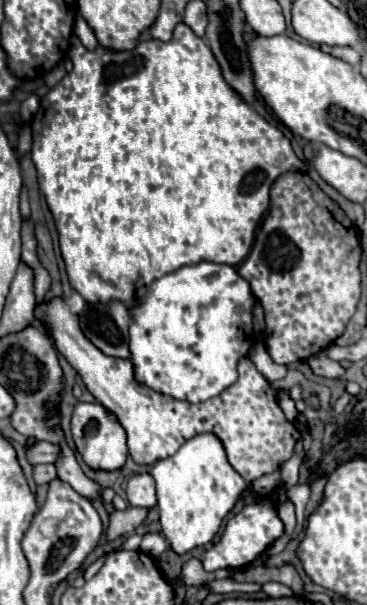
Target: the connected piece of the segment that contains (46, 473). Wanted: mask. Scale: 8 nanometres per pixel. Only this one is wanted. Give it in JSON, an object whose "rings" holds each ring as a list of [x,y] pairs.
{"rings":[[[36,465],[34,467],[34,481],[36,481],[36,485],[48,485],[56,477],[58,477],[58,473],[56,473],[54,465]]]}

